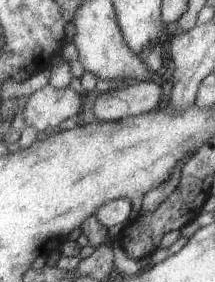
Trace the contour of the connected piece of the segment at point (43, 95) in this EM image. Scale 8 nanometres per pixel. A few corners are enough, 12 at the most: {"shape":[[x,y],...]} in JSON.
{"shape":[[47,84],[27,96],[25,126],[44,132],[80,111],[77,92]]}

